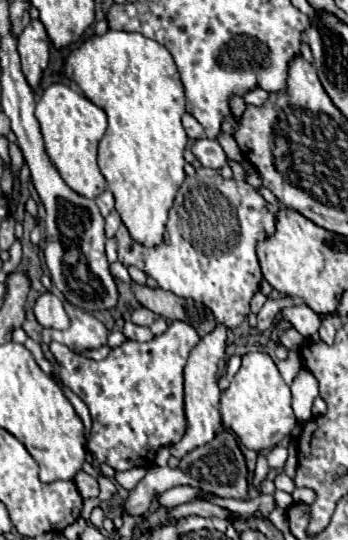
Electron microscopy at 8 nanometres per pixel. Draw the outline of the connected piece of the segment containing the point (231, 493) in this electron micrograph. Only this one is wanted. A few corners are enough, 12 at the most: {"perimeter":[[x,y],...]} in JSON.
{"perimeter":[[222,428],[178,468],[152,464],[124,508],[142,516],[158,494],[192,486],[246,500],[248,468]]}

